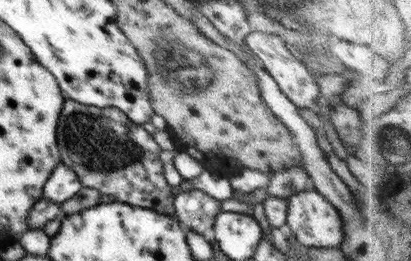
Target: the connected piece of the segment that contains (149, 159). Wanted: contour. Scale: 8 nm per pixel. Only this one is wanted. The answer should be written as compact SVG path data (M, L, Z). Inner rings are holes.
M69 99L64 102L56 132L61 164L67 166L72 172L76 172L76 176L80 178L84 187L94 188L101 195L114 196L116 200L122 203L149 208L177 219L173 205L175 196L172 193L172 186L165 179L163 164L159 159L162 150L152 139L152 135L144 132L140 125L138 126L130 119L124 118L122 120L122 116L118 116L118 122L115 123L106 117L106 112L102 112L102 108L85 106Z

